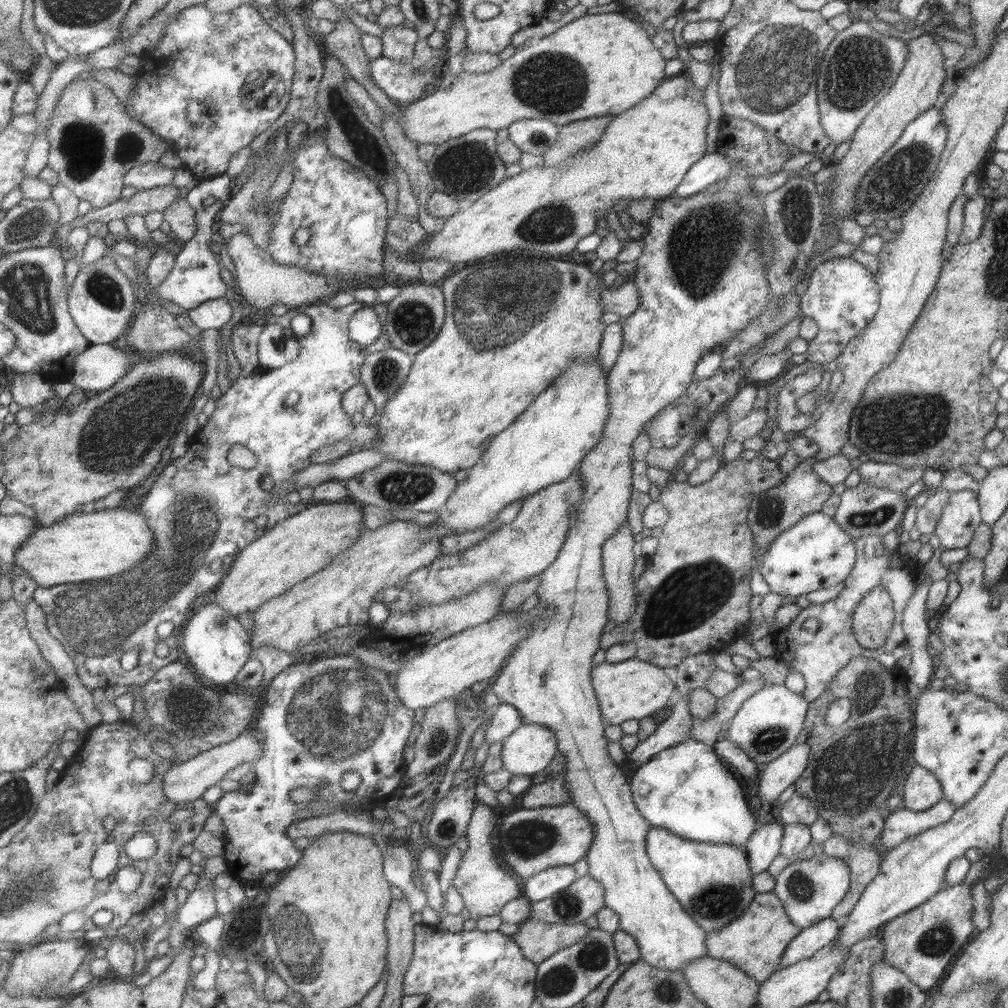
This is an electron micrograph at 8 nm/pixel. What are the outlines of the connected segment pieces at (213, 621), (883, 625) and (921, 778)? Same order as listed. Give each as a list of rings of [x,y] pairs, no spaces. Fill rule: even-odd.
[[[211,600],[198,609],[194,609],[186,622],[182,637],[182,646],[189,658],[190,666],[200,678],[216,684],[220,689],[227,689],[233,684],[235,677],[245,668],[245,664],[253,658],[255,651],[252,645],[250,630],[247,630],[237,616],[233,616],[217,601]]]
[[[874,586],[859,599],[852,614],[851,632],[860,648],[878,649],[891,632],[894,607],[885,588]]]
[[[914,765],[910,770],[898,794],[900,807],[913,812],[927,810],[942,799],[939,781],[919,765]]]

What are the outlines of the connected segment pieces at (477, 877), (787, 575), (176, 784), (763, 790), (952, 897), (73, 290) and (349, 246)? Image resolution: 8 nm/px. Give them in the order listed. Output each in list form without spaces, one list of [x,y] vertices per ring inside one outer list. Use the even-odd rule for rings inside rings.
[[[475,801],[465,832],[467,850],[462,853],[455,877],[449,883],[449,886],[455,888],[463,899],[464,908],[474,921],[481,917],[498,915],[500,909],[509,900],[522,896],[522,883],[519,878],[495,861],[496,858],[494,858],[489,841],[491,832],[496,829],[495,826],[497,826],[497,820],[492,809],[488,805]]]
[[[819,510],[801,517],[793,527],[783,530],[773,539],[761,555],[760,574],[769,591],[782,597],[797,597],[839,584],[849,574],[855,559],[855,539],[845,534],[831,516]]]
[[[250,728],[241,736],[231,742],[213,747],[201,754],[195,756],[187,762],[173,765],[165,773],[164,778],[164,793],[168,800],[173,802],[195,802],[202,799],[203,794],[226,778],[226,774],[235,767],[238,767],[242,762],[255,762],[260,759],[263,754],[262,742],[256,738],[254,729]]]
[[[794,743],[783,754],[761,767],[757,784],[757,796],[763,804],[769,804],[793,784],[807,766],[809,747]]]
[[[962,882],[945,887],[921,906],[888,920],[881,930],[882,960],[900,970],[923,991],[937,987],[949,964],[977,933],[971,920],[974,910],[971,888],[965,887]]]
[[[111,257],[83,265],[70,284],[70,313],[81,332],[96,344],[118,344],[135,316],[135,288]]]
[[[306,136],[302,143],[288,145],[282,160],[278,162],[280,169],[284,160],[294,161],[294,181],[289,193],[281,199],[278,222],[274,224],[272,232],[274,238],[267,248],[275,260],[283,264],[296,264],[329,276],[343,275],[348,279],[355,277],[365,279],[384,274],[383,234],[386,234],[385,224],[389,222],[389,214],[383,190],[379,189],[379,185],[354,164],[333,156],[327,137]],[[301,227],[309,228],[311,238],[304,246],[297,246],[293,242],[293,236]]]

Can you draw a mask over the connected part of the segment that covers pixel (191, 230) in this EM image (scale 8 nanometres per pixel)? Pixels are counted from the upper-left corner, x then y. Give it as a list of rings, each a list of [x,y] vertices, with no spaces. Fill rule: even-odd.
[[[185,197],[171,203],[164,212],[171,230],[185,243],[198,235],[198,216]]]

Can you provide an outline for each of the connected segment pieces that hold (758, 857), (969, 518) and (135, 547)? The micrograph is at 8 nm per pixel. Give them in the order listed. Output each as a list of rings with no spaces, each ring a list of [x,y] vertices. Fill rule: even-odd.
[[[771,819],[765,824],[759,824],[745,841],[744,851],[751,875],[765,871],[778,855],[783,826]]]
[[[968,489],[950,492],[933,534],[947,550],[965,548],[979,524],[982,523],[975,493]]]
[[[112,508],[96,512],[73,513],[67,519],[49,527],[42,526],[16,552],[16,566],[22,568],[40,587],[49,588],[69,582],[87,582],[103,580],[111,576],[122,575],[126,570],[136,567],[154,549],[156,545],[153,529],[145,515],[135,511]]]

